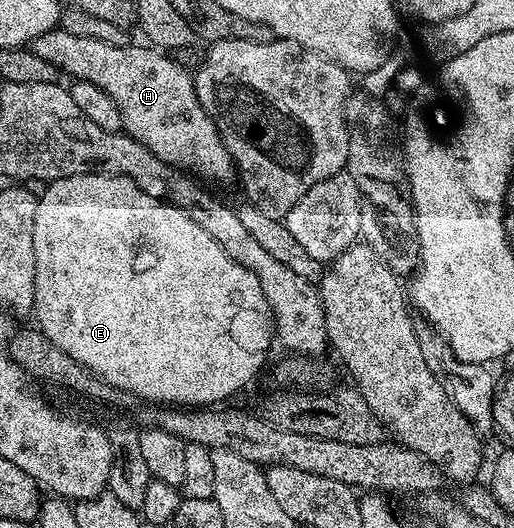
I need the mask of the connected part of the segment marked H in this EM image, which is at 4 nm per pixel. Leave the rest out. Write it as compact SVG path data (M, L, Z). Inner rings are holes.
M56 27L37 38L33 48L37 55L41 55L41 59L53 63L53 67L59 70L60 74L67 76L68 73L68 78L88 81L101 87L101 91L105 91L105 95L109 95L109 99L117 103L117 111L121 111L122 132L137 139L150 153L157 155L157 159L184 170L204 182L234 182L237 177L235 164L221 139L219 126L213 123L213 119L197 99L194 76L190 72L186 73L171 58L174 56L143 45L138 43L110 45L101 43L101 39L81 39L77 35L69 35L69 31Z

